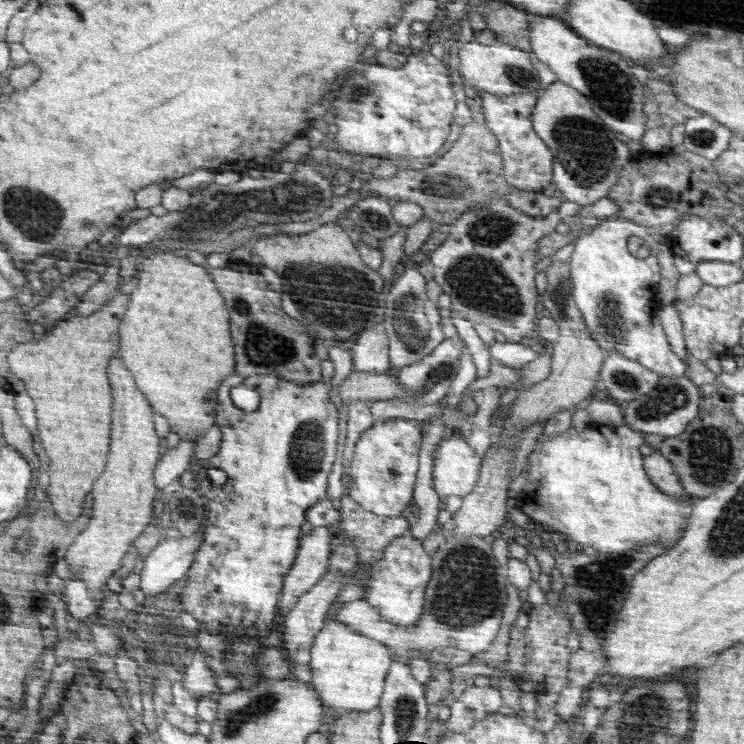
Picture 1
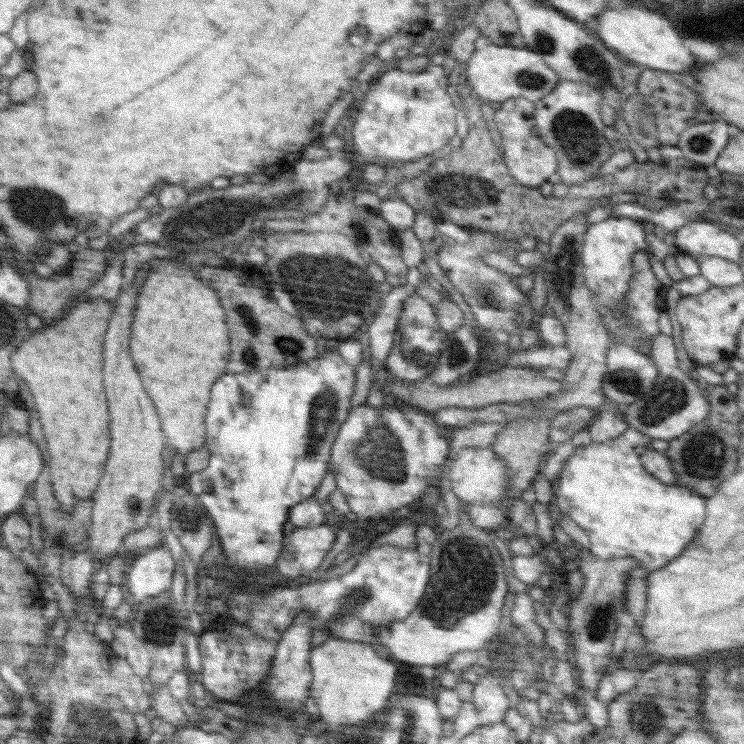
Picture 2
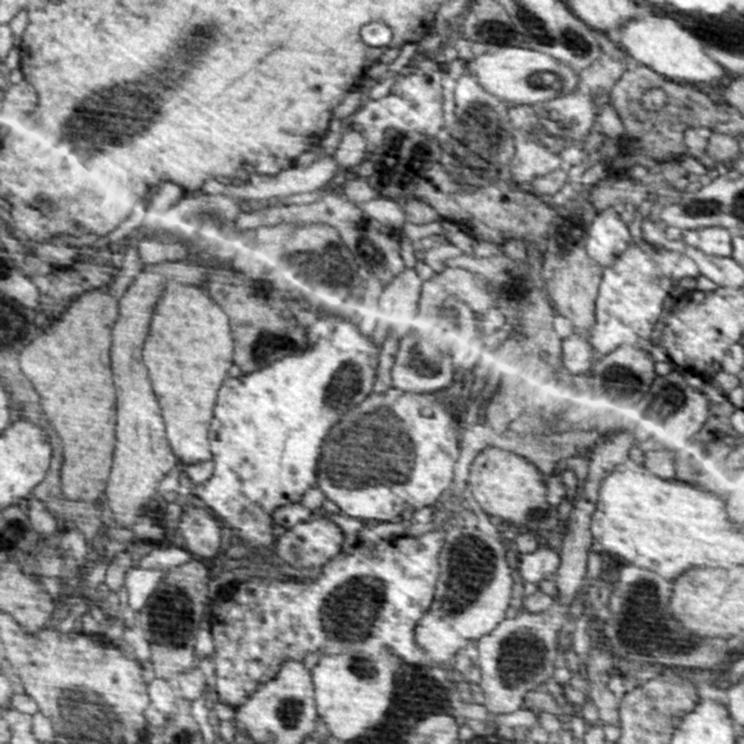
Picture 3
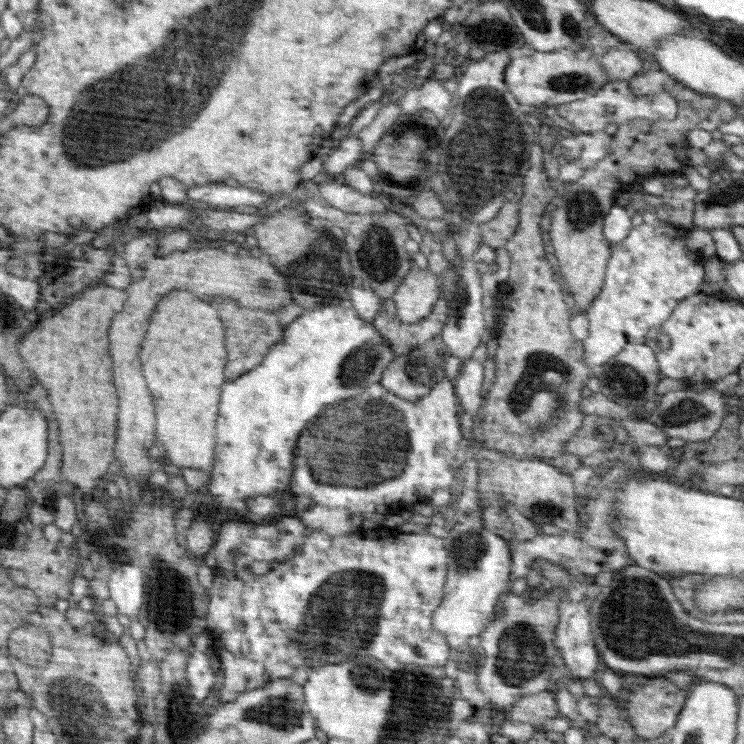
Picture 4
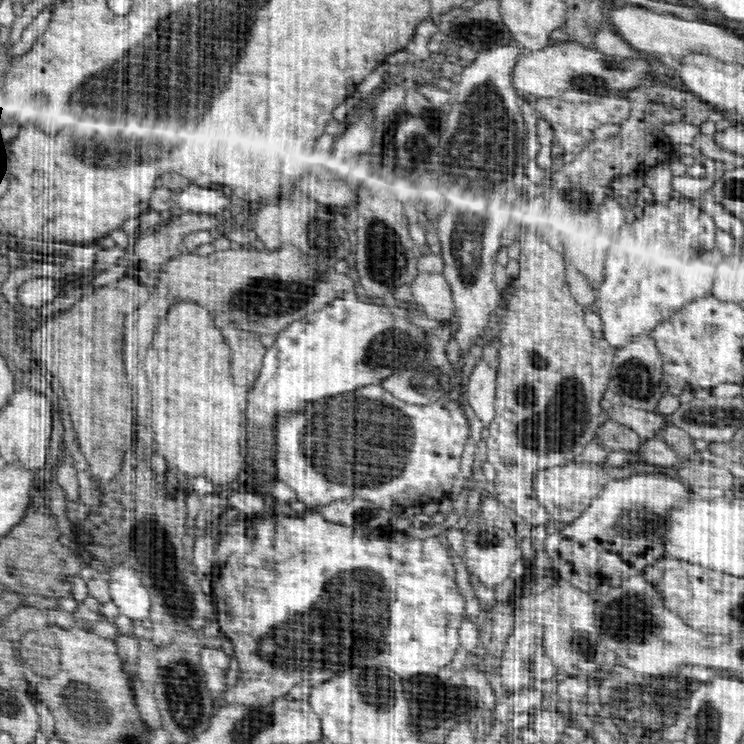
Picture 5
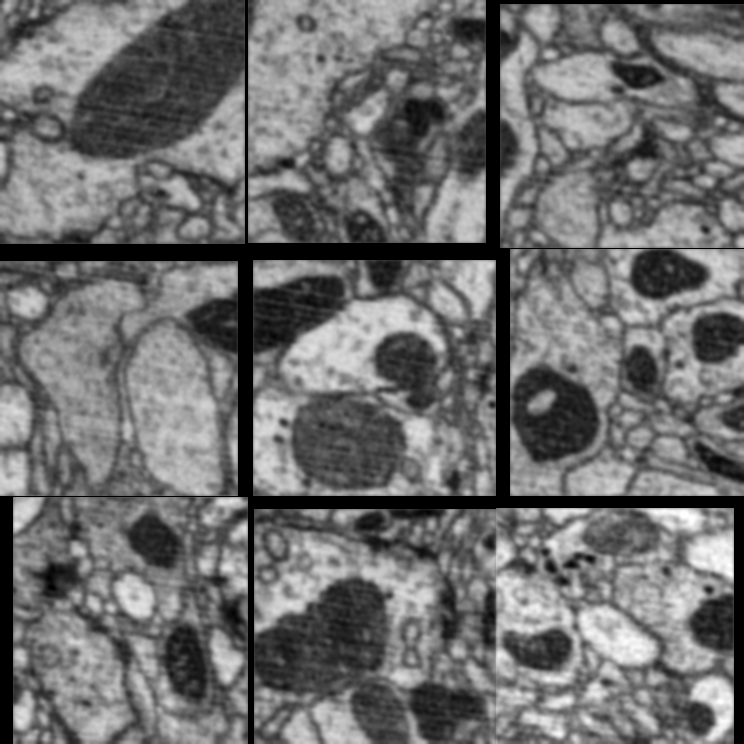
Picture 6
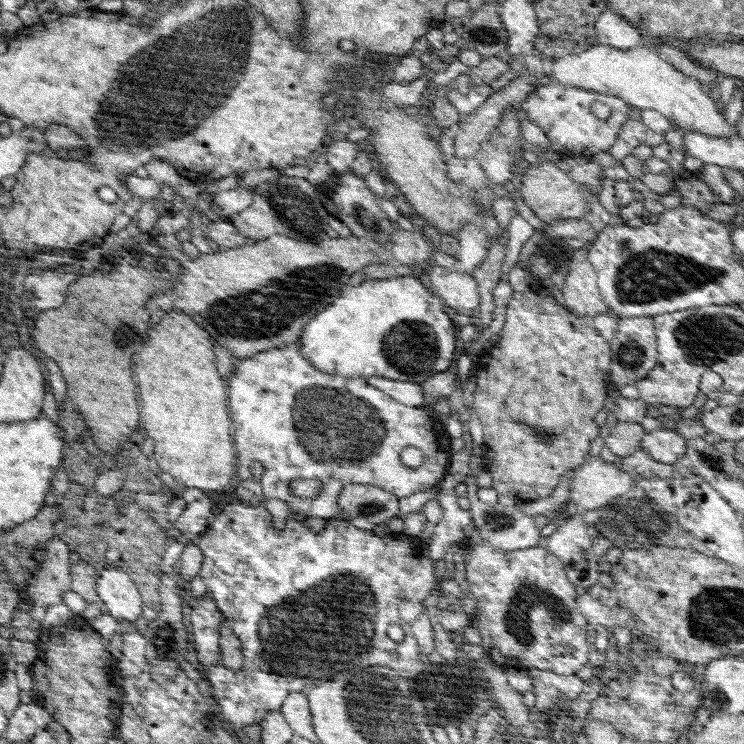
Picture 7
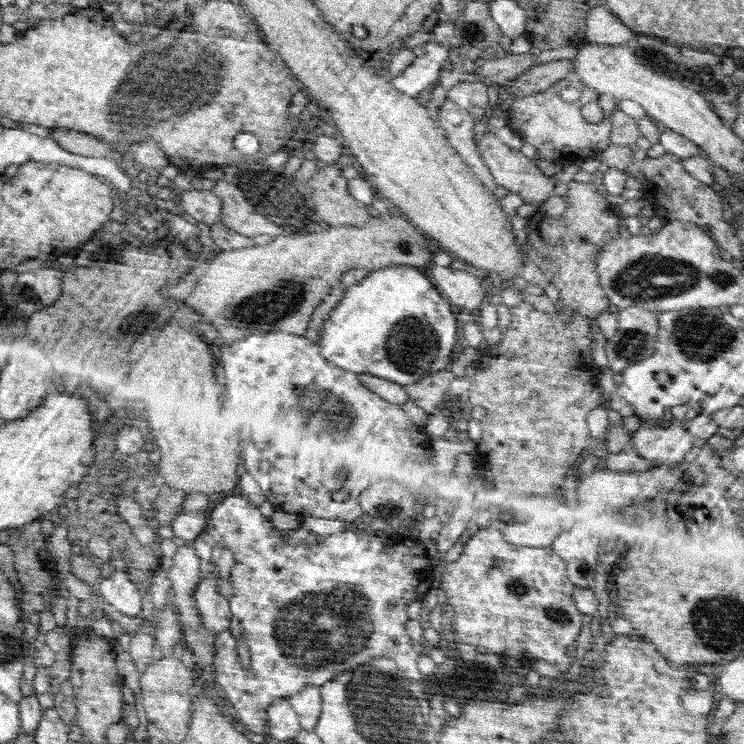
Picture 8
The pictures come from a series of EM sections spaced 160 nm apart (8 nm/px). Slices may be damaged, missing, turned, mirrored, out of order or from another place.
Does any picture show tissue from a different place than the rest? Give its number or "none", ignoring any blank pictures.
none

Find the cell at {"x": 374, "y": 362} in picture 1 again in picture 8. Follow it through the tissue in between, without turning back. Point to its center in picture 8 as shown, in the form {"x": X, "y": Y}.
{"x": 464, "y": 289}

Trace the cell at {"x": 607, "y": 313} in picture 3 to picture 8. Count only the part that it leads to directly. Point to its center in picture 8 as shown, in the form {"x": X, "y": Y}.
{"x": 679, "y": 268}

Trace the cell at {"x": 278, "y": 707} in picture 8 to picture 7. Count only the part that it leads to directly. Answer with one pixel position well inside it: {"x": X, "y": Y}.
{"x": 275, "y": 731}

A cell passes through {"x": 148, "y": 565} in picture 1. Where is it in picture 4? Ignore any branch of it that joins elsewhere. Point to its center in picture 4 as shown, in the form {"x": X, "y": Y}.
{"x": 125, "y": 585}

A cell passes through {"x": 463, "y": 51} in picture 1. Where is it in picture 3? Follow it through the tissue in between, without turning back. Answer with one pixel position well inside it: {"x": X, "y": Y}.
{"x": 518, "y": 75}

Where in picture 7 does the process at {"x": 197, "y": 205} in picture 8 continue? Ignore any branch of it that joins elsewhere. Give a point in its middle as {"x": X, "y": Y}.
{"x": 227, "y": 204}

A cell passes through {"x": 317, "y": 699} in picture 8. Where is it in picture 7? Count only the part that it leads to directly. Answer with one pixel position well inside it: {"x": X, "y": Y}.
{"x": 297, "y": 711}

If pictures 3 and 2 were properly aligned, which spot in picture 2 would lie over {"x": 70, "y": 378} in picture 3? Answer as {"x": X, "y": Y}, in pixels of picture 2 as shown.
{"x": 65, "y": 376}

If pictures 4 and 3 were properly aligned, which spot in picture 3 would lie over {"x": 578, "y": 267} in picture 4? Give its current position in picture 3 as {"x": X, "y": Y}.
{"x": 573, "y": 265}

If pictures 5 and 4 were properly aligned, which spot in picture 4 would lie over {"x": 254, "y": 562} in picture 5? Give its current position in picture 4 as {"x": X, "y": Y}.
{"x": 247, "y": 561}

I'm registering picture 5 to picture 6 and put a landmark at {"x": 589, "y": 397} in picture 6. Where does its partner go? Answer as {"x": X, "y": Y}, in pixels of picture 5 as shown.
{"x": 583, "y": 397}

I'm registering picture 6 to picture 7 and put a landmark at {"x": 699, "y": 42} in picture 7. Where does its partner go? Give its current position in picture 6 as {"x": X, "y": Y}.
{"x": 703, "y": 46}

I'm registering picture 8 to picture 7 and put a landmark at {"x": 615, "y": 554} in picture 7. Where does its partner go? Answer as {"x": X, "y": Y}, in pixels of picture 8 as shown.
{"x": 622, "y": 554}

